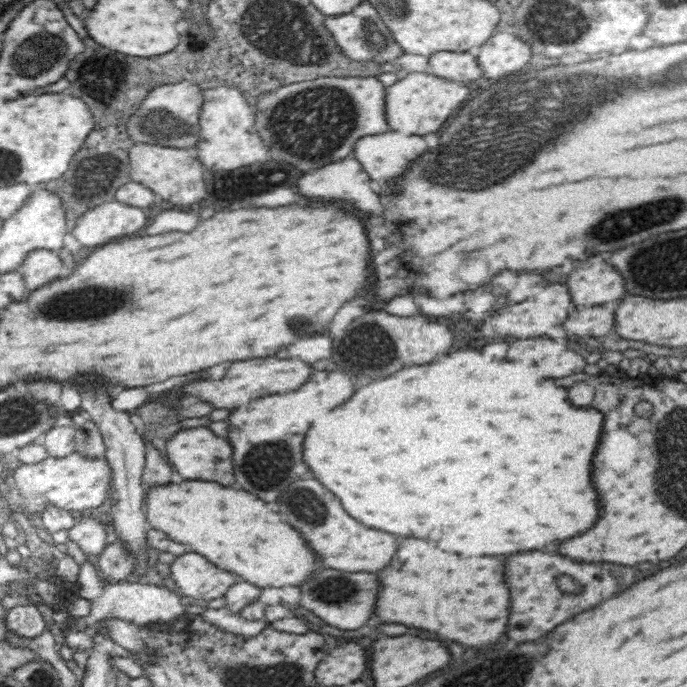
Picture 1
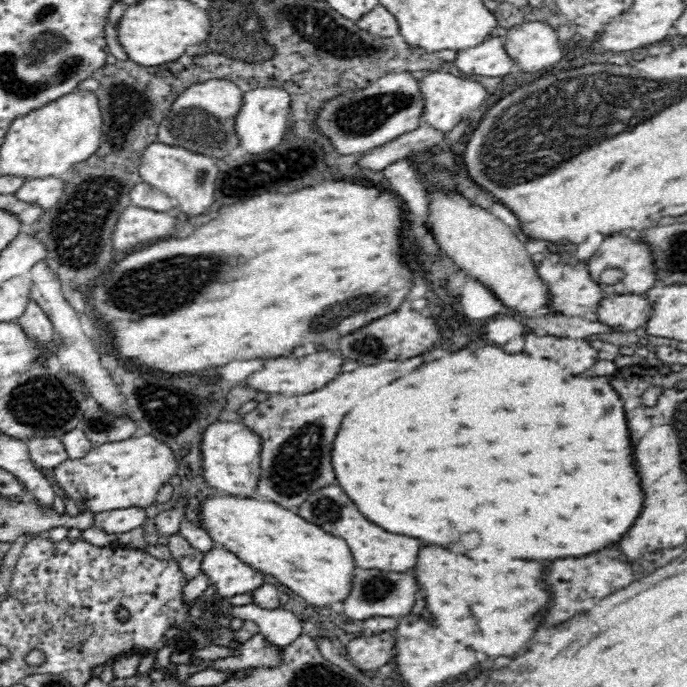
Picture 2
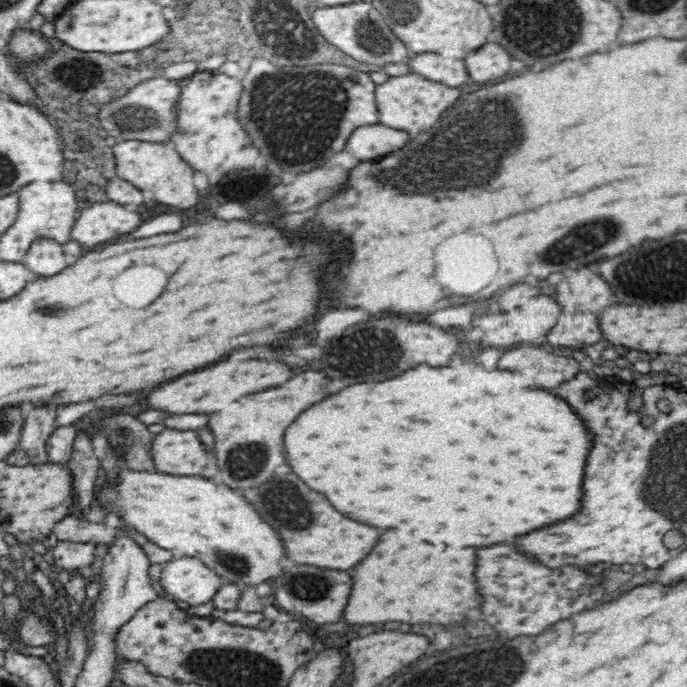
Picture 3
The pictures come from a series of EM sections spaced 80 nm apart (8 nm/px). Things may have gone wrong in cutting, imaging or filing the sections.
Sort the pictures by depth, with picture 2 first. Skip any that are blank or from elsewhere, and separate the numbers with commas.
2, 1, 3

